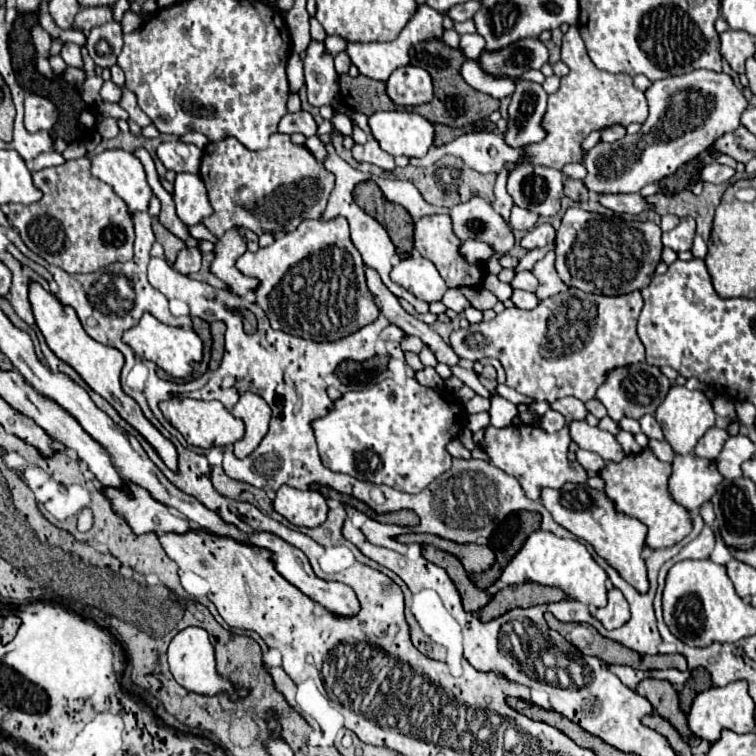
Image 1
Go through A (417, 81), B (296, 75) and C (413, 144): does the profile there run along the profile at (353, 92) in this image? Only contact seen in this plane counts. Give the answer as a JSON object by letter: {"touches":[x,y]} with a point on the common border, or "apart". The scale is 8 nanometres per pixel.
{"A":{"touches":[389,97]},"B":"apart","C":{"touches":[382,110]}}

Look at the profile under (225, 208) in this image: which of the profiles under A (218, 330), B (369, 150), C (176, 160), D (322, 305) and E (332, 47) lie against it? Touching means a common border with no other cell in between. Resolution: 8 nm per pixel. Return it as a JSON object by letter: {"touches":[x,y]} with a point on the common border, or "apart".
{"A":"apart","B":"apart","C":{"touches":[201,161]},"D":{"touches":[298,226]},"E":"apart"}

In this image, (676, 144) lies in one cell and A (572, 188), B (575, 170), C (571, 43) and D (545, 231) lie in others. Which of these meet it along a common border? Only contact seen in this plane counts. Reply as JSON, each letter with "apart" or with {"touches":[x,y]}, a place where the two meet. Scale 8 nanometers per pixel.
{"A":{"touches":[586,187]},"B":{"touches":[586,170]},"C":{"touches":[647,106]},"D":"apart"}

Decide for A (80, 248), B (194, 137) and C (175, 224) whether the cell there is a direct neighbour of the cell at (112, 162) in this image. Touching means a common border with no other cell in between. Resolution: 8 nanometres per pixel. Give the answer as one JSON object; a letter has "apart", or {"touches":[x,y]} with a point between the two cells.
{"A":{"touches":[110,187]},"B":"apart","C":{"touches":[145,174]}}

